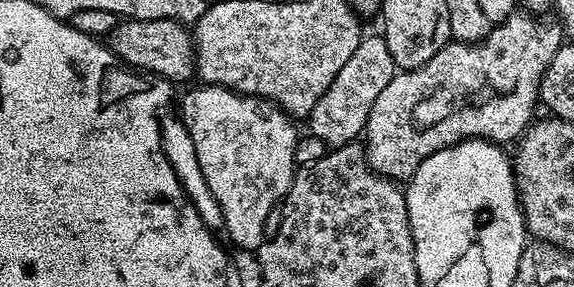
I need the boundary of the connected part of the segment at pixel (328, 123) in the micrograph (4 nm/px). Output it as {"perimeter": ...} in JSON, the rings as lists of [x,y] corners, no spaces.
{"perimeter":[[[381,36],[363,37],[356,52],[352,52],[350,59],[336,74],[336,79],[332,80],[328,90],[316,102],[306,122],[310,126],[309,133],[328,148],[346,146],[355,141],[366,127],[368,112],[376,102],[376,97],[380,96],[397,70],[392,52],[388,52],[388,44]]]}

